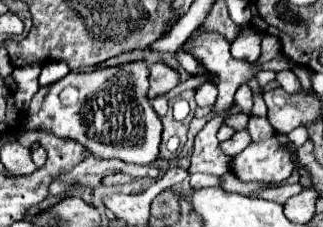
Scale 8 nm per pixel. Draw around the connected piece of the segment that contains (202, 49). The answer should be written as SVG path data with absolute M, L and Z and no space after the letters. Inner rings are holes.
M200 33L200 37L196 37L194 41L196 41L196 47L192 49L192 53L196 55L196 59L200 57L202 63L204 63L204 67L218 77L218 101L216 101L216 105L212 107L212 113L226 111L226 109L234 103L234 93L236 93L236 89L238 89L240 85L248 83L250 79L254 79L260 71L272 70L278 73L291 67L290 60L283 55L268 63L262 63L262 65L254 65L254 63L247 61L236 60L230 54L231 44L228 43L222 35L218 35L218 33Z

